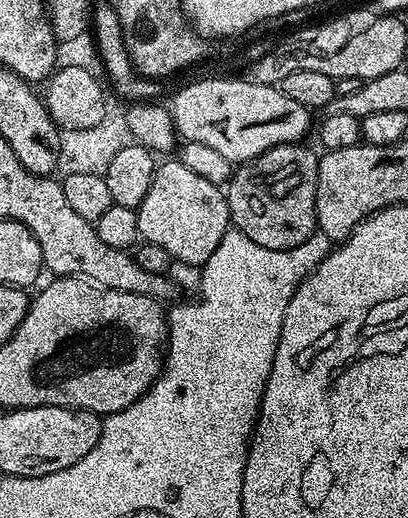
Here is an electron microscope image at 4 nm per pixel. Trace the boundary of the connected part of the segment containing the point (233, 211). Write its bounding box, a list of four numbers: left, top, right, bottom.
[224,143,319,250]

